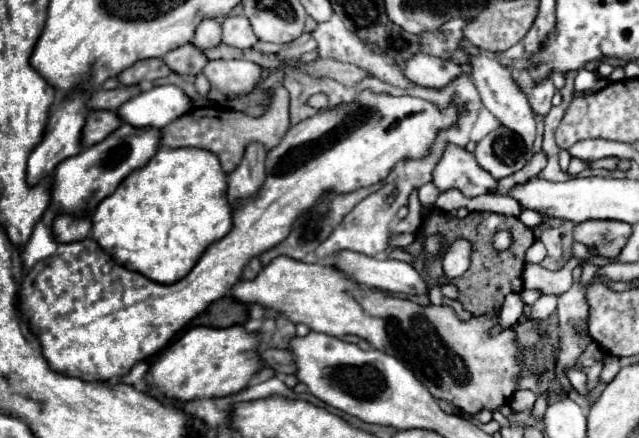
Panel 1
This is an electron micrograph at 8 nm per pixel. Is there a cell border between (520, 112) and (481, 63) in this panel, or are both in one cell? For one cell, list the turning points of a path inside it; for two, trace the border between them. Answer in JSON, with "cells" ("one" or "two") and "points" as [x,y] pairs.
{"cells":"one","points":[[499,86]]}

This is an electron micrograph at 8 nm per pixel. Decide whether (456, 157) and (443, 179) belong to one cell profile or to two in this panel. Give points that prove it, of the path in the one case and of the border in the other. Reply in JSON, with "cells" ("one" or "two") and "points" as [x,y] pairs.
{"cells":"one","points":[[451,168]]}

